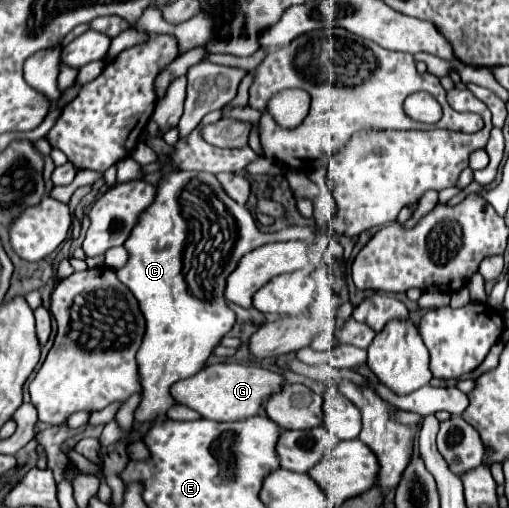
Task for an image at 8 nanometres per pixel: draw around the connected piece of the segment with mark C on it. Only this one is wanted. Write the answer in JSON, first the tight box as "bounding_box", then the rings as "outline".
{"bounding_box":[116,171,304,423],"outline":[[[174,171],[174,173],[166,173],[166,175],[162,177],[162,181],[160,181],[160,185],[158,185],[156,201],[142,213],[138,225],[134,227],[132,235],[128,237],[128,241],[124,243],[124,247],[126,247],[128,253],[130,253],[130,261],[128,261],[122,269],[116,271],[116,275],[128,285],[128,289],[130,289],[130,291],[134,293],[134,297],[138,299],[140,309],[142,309],[142,313],[144,313],[144,317],[146,317],[146,337],[144,337],[144,341],[142,341],[142,345],[140,345],[140,351],[138,351],[138,355],[136,355],[138,367],[140,367],[140,375],[142,375],[142,403],[140,403],[140,407],[138,407],[136,413],[134,413],[136,421],[142,423],[142,421],[152,421],[152,419],[156,419],[156,417],[164,417],[164,413],[166,413],[172,405],[176,405],[176,401],[170,397],[170,387],[172,387],[176,381],[180,381],[180,379],[188,379],[188,377],[196,375],[196,373],[204,367],[206,359],[210,357],[210,353],[214,351],[214,347],[220,343],[220,339],[222,339],[222,337],[232,329],[232,325],[236,323],[236,313],[228,307],[228,303],[226,303],[226,299],[224,299],[224,289],[226,289],[226,279],[228,279],[228,275],[236,269],[236,265],[240,263],[240,259],[242,259],[248,251],[252,251],[252,249],[256,249],[256,247],[260,247],[260,245],[264,245],[264,243],[295,240],[294,237],[296,237],[297,240],[304,237],[303,231],[300,228],[288,227],[277,233],[260,233],[258,227],[256,227],[254,217],[250,215],[250,211],[248,211],[244,205],[238,205],[234,199],[226,197],[226,191],[220,187],[216,175],[212,175],[212,173],[202,173],[202,171]]]}

